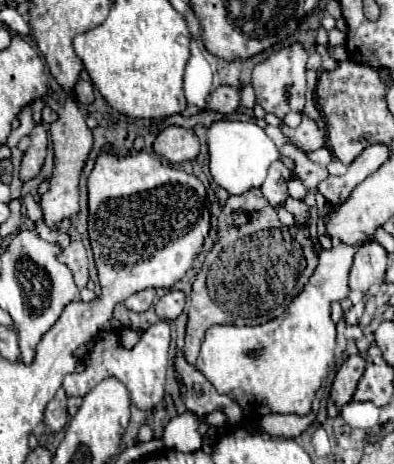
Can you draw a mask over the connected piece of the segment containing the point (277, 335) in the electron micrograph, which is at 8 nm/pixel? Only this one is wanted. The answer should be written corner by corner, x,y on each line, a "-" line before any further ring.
334,241
330,251
320,253
320,263
316,273
310,277
308,285
296,295
292,305
276,319
256,325
256,327
236,327
236,325
212,325
206,331
206,339
202,343
196,369
216,387
218,393
228,395
236,401
246,417
262,417
268,413
296,413
306,415
312,409
312,401
316,391
322,385
322,379
330,376
330,367
335,365
336,323
332,321
330,305
334,301
342,301
348,297
348,273
352,267
352,257
356,249
352,245
340,245

